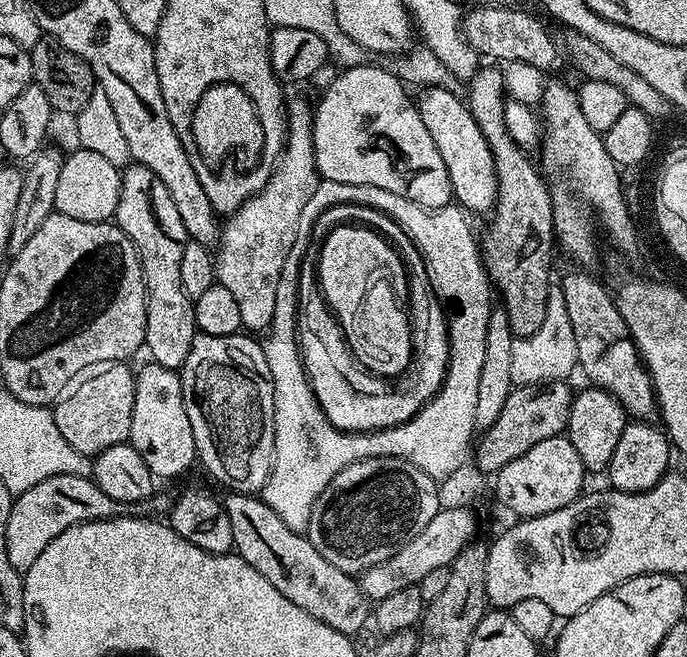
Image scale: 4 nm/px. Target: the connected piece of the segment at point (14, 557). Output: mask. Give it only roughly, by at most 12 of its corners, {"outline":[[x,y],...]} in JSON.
{"outline":[[90,478],[13,499],[6,555],[21,574],[62,530],[125,515]]}

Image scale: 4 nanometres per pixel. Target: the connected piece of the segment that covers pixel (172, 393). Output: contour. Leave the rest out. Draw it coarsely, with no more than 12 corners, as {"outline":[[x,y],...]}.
{"outline":[[135,369],[128,440],[161,481],[197,463],[179,371]]}

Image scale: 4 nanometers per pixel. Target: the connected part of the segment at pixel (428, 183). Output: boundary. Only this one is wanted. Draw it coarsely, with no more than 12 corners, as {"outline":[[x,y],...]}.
{"outline":[[387,67],[315,101],[324,180],[453,203],[417,101]]}

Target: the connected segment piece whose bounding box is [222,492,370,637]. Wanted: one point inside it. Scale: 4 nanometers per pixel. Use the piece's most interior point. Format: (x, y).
(286, 558)

